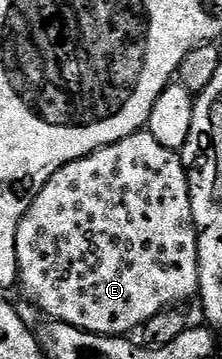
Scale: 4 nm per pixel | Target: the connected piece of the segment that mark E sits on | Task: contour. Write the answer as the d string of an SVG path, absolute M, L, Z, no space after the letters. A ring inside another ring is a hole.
M147 130L136 132L133 136L123 138L119 142L115 142L111 146L101 148L97 152L93 152L89 156L83 157L81 160L71 162L67 166L63 166L49 179L43 186L43 190L35 198L35 202L31 202L31 206L27 210L27 214L19 222L17 227L17 275L19 277L19 289L38 308L41 312L46 312L44 315L51 320L59 322L67 322L71 326L75 326L84 332L94 332L100 336L129 336L136 333L141 325L147 323L151 318L155 318L155 314L172 309L174 306L185 306L189 299L198 295L197 287L199 286L199 254L197 253L197 227L193 221L191 214L191 194L189 193L189 174L185 171L185 167L181 165L180 155L174 149L165 146L159 146L159 142L155 142L155 138Z

